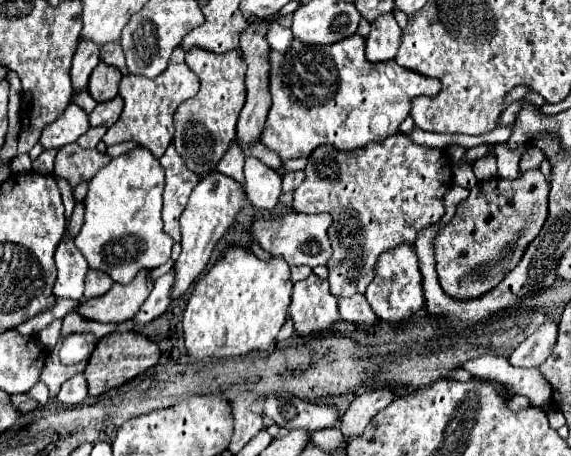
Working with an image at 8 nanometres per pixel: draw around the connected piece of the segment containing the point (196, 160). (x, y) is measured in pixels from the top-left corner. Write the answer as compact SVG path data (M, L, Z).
M193 49L185 55L189 69L193 69L201 79L201 89L197 97L181 103L175 113L175 147L183 157L187 167L205 175L215 169L217 161L223 157L231 141L235 139L235 125L239 113L245 105L245 71L247 65L241 53L205 53L205 49Z

